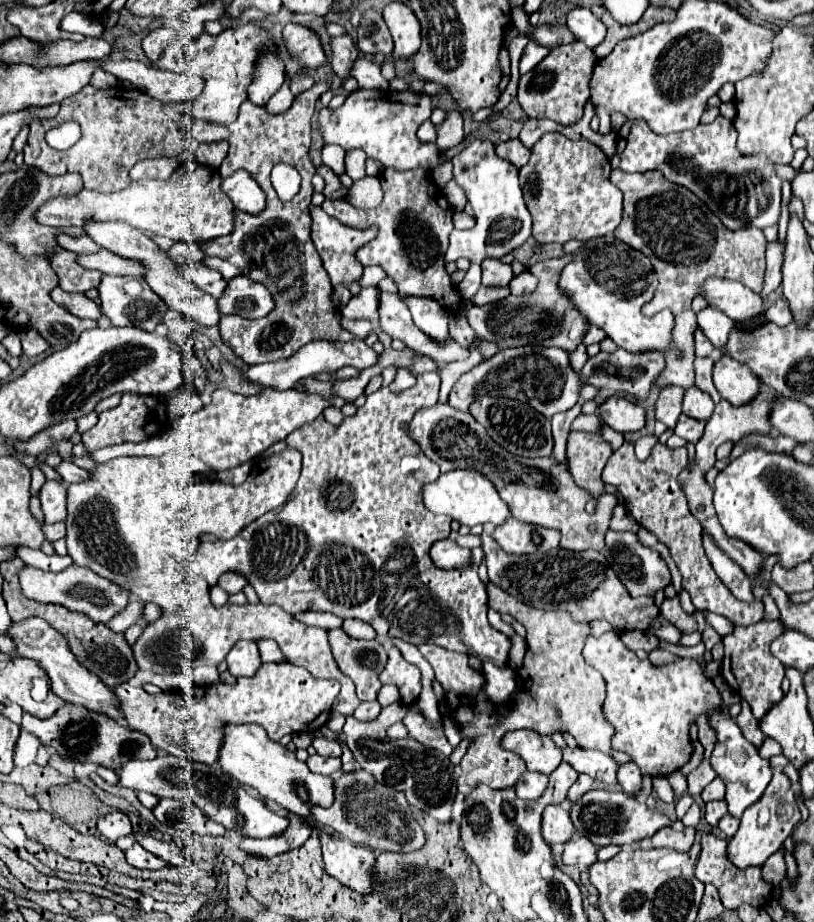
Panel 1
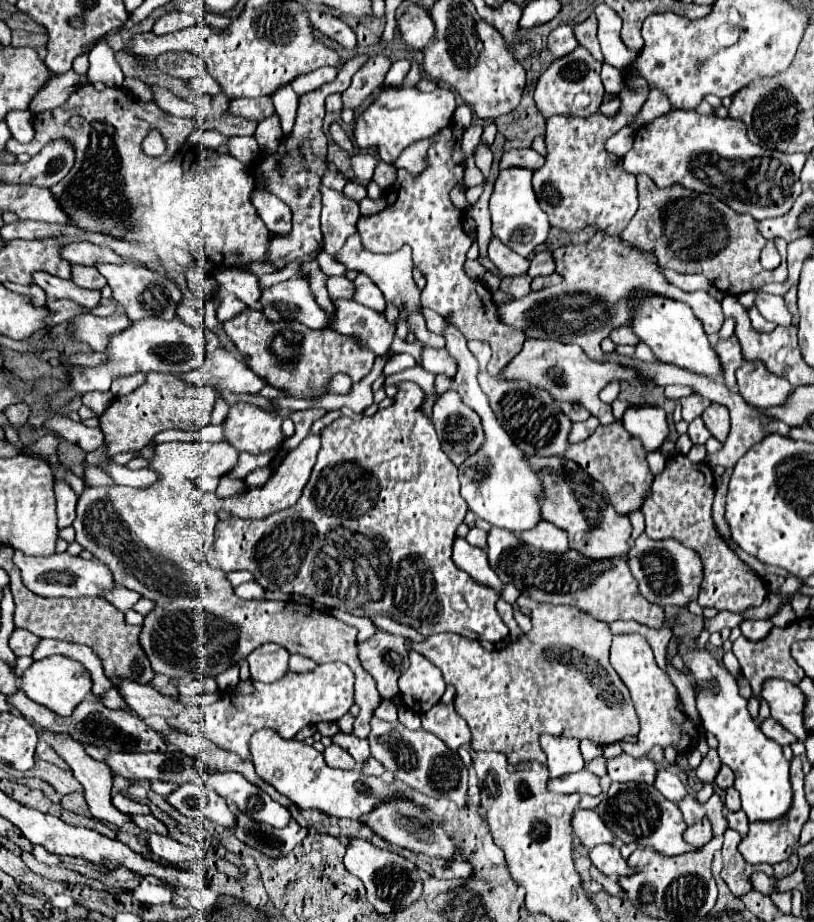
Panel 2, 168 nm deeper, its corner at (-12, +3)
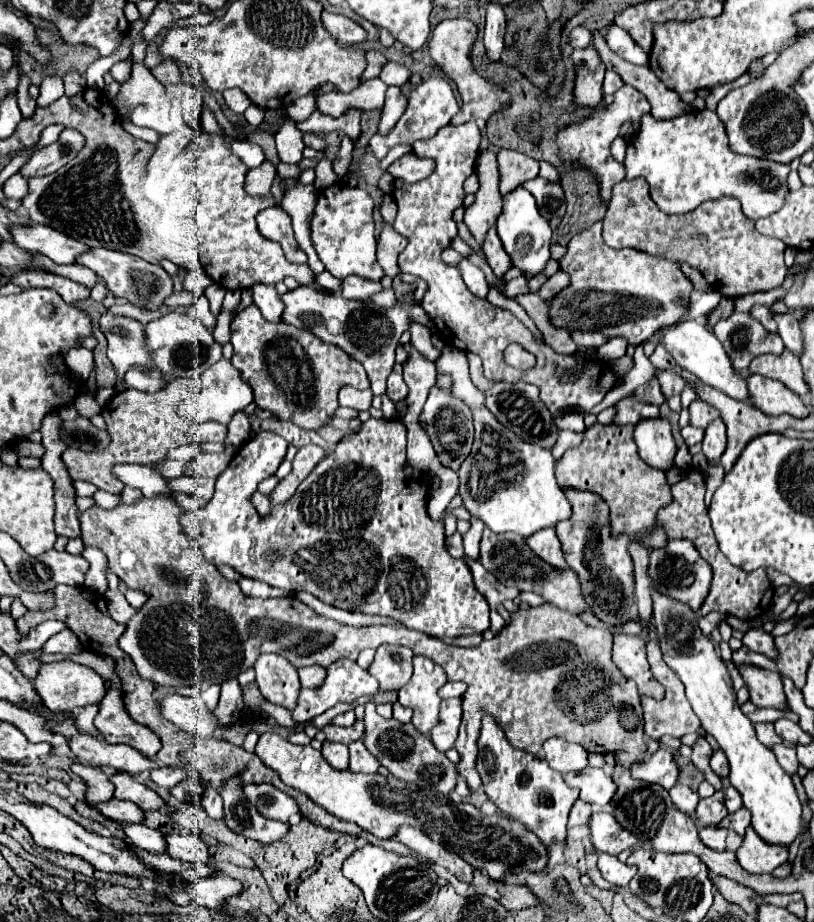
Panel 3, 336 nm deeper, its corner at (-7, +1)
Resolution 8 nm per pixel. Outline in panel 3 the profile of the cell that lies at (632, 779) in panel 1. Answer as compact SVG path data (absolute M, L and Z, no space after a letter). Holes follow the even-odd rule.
M674 784L668 792L670 792L670 798L672 798L674 806L678 810L686 812L686 814L692 814L696 804L698 804L698 800L700 800L696 792L692 792L688 786L682 786L682 784Z

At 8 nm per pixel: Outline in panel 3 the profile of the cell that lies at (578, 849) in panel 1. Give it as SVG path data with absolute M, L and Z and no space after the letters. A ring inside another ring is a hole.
M600 854L598 856L598 870L614 886L628 884L632 880L632 876L636 874L636 866L626 866L612 854Z

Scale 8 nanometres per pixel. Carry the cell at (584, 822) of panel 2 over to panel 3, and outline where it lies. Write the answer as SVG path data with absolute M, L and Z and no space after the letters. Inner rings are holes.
M608 812L592 814L588 828L590 828L592 844L598 852L608 852L608 854L616 856L622 850L632 848L634 844L640 846L640 840L636 840L630 832L620 828L620 824L616 824L614 816Z

